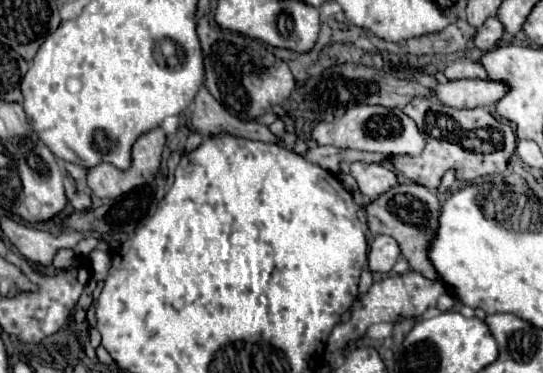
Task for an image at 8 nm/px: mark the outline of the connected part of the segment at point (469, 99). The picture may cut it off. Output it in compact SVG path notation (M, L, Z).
M459 79L435 87L435 95L449 107L487 107L501 101L509 85L493 79Z

